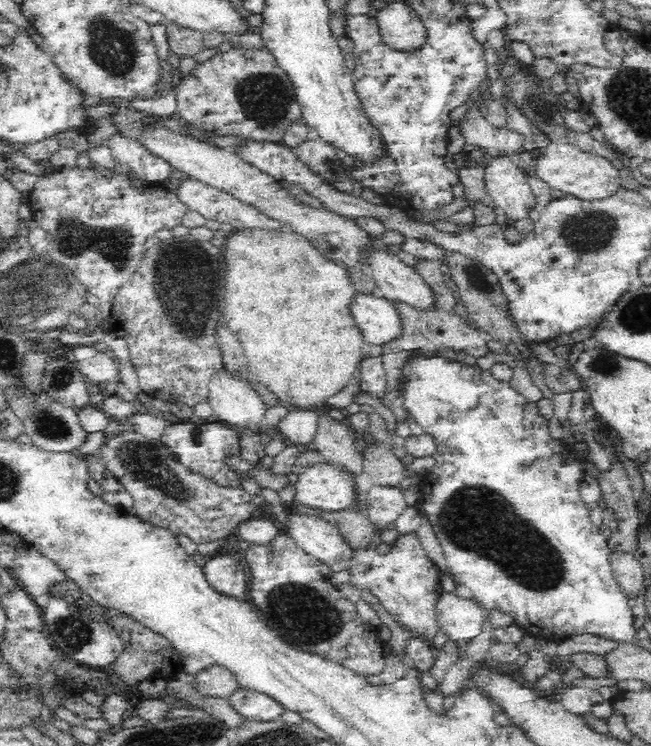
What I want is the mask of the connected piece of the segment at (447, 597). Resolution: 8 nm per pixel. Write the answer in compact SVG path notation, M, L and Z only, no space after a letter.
M454 592L440 594L436 605L438 625L457 642L469 642L481 634L486 610L472 599L456 595Z

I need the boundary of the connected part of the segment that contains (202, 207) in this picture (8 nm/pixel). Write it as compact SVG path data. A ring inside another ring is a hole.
M186 179L178 182L180 182L180 186L174 188L178 194L178 199L182 200L182 203L186 203L190 211L199 213L206 220L214 219L222 226L231 226L233 229L238 229L238 231L258 228L270 228L270 230L274 231L283 230L283 228L290 229L288 225L278 220L268 218L266 214L262 214L262 212L257 210L254 206L244 204L244 202L234 198L232 194L228 194L228 192L223 192L222 190L218 190L218 188L207 186L195 179Z

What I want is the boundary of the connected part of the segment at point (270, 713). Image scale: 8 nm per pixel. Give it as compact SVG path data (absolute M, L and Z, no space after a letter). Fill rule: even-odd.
M240 688L230 697L230 705L250 721L276 721L284 712L284 705L276 699L258 693L250 688Z

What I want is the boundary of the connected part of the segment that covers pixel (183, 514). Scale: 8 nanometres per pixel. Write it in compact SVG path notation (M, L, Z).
M123 427L108 437L98 450L107 470L120 479L124 490L134 499L131 511L144 520L188 536L196 544L227 541L238 525L254 516L252 495L242 487L222 486L209 474L196 474L184 466L161 440L151 440Z

